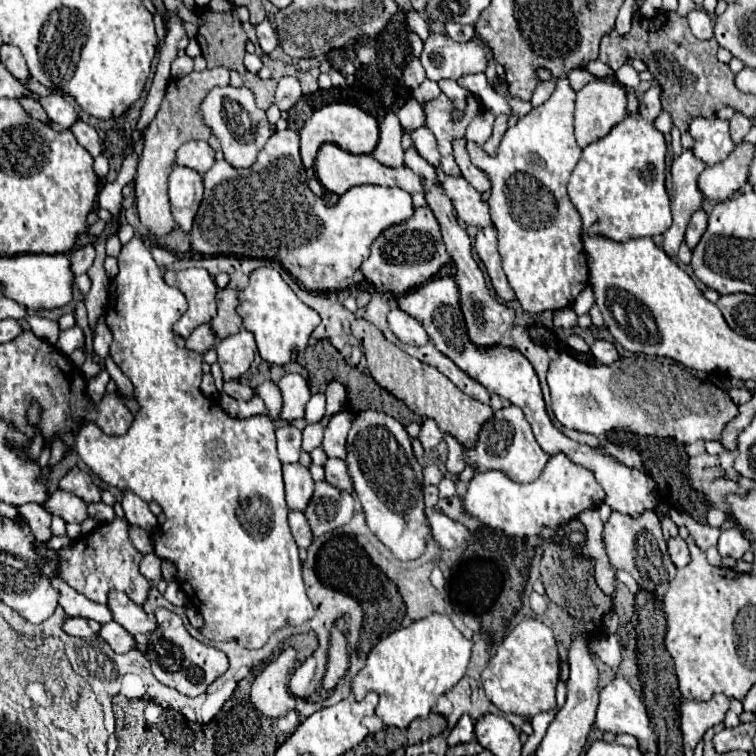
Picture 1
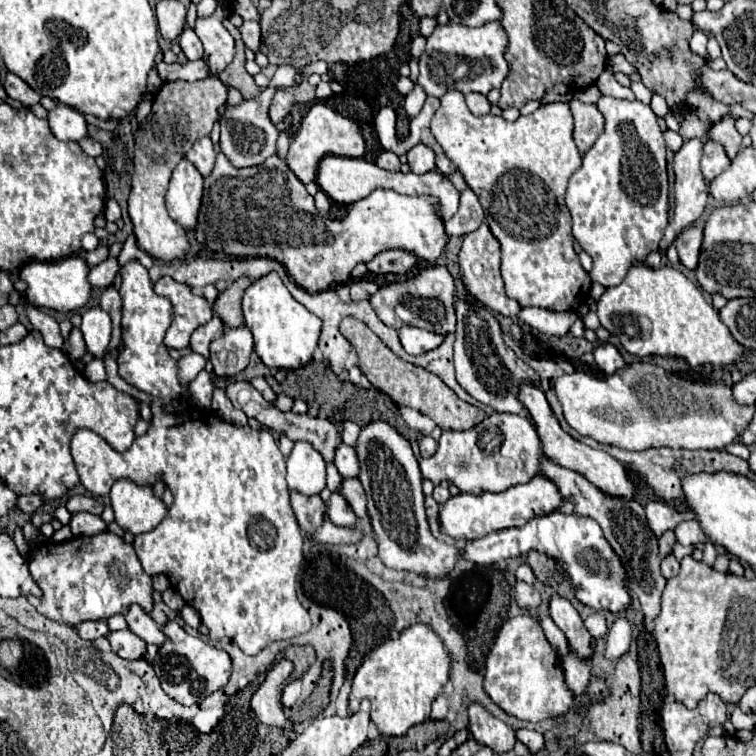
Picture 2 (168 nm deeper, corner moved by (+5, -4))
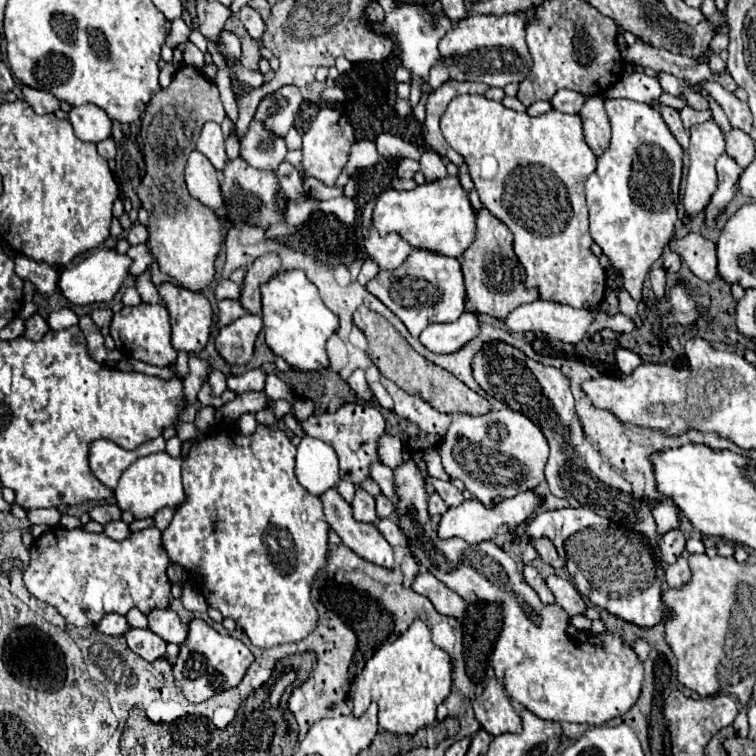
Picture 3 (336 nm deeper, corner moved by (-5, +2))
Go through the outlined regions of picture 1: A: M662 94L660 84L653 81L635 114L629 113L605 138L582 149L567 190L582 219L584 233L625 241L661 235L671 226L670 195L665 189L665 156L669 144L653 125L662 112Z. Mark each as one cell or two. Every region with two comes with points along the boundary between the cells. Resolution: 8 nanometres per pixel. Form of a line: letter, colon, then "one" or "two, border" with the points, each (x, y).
A: one

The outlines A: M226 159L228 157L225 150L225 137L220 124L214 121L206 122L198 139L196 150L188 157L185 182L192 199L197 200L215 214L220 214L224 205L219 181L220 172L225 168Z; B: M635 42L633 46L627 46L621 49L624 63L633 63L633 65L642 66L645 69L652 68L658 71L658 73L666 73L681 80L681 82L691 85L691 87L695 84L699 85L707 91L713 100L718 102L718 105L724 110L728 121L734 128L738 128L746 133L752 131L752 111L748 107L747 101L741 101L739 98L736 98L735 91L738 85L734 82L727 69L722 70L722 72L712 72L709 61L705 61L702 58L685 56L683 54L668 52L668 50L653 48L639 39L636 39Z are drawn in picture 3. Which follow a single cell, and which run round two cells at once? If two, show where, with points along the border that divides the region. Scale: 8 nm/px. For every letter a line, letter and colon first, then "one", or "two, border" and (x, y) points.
A: two, border (196, 150), (208, 160), (220, 171)
B: two, border (698, 84), (702, 82), (716, 82), (734, 94)

